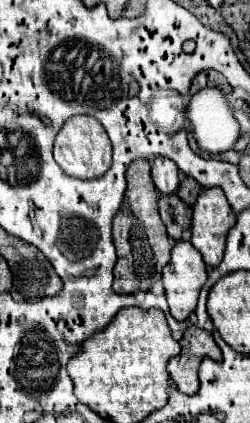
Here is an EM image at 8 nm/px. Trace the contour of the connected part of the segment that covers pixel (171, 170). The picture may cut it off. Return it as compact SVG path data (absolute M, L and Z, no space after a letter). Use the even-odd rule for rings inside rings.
M156 157L152 161L152 179L156 189L160 189L162 193L174 193L180 185L178 167L166 157Z

